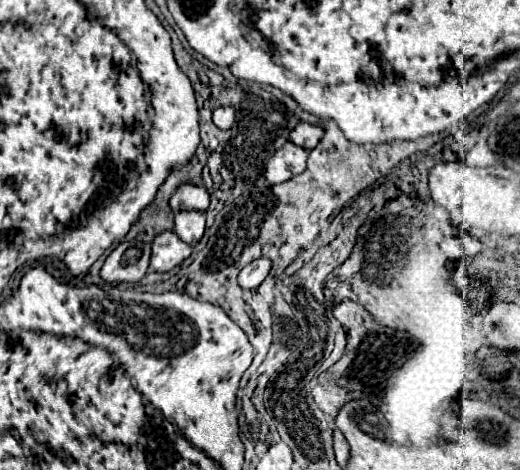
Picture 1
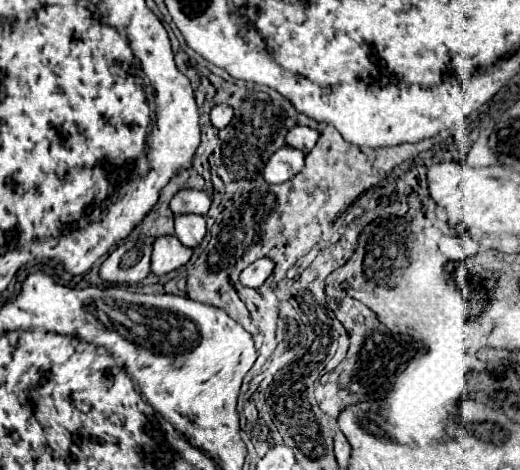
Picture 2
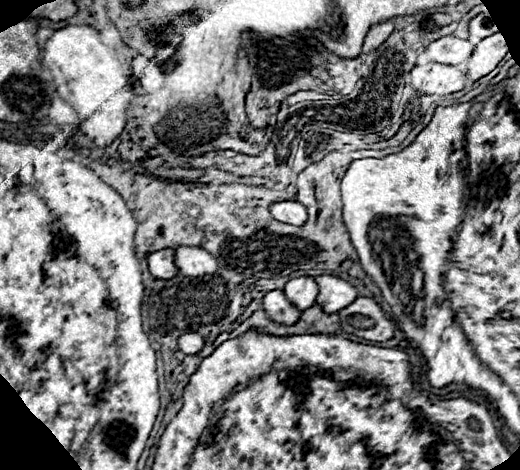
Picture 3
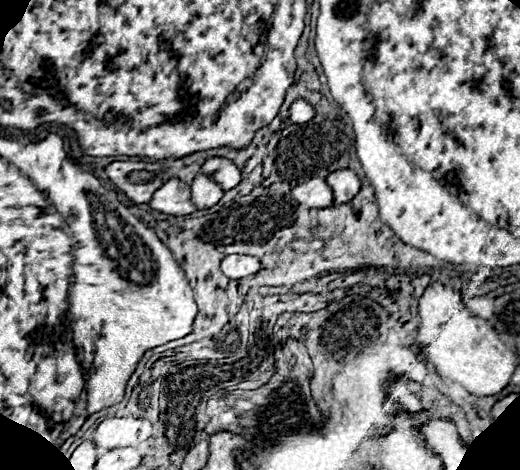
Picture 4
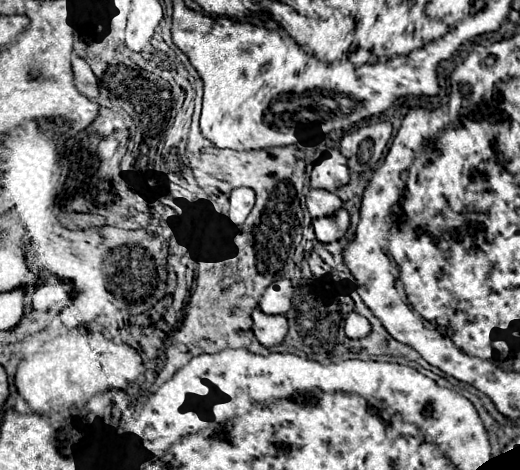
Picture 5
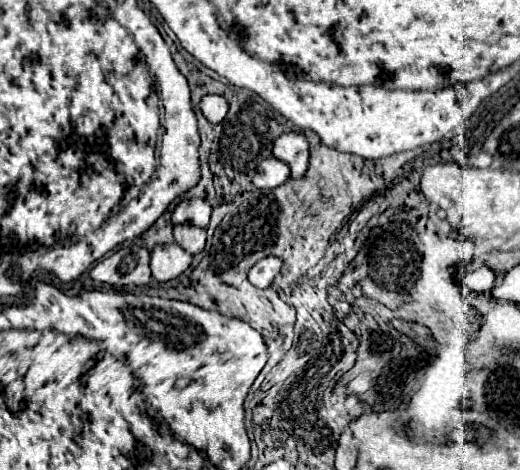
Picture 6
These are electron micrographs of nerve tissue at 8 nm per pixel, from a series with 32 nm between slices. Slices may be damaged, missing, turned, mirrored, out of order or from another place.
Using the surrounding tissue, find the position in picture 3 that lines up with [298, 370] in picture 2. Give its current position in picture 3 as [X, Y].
[342, 121]

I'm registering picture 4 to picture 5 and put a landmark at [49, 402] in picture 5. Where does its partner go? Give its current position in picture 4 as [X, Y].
[502, 353]

